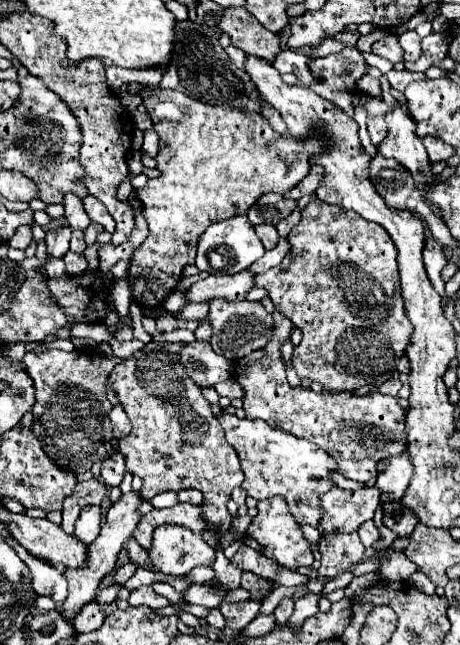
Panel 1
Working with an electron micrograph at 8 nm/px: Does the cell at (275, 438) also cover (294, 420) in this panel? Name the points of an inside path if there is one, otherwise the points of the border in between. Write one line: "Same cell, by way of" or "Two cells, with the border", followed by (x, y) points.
Two cells, with the border (256, 419), (282, 429), (282, 431), (286, 431), (286, 433), (298, 439), (306, 439), (306, 441), (312, 442)

